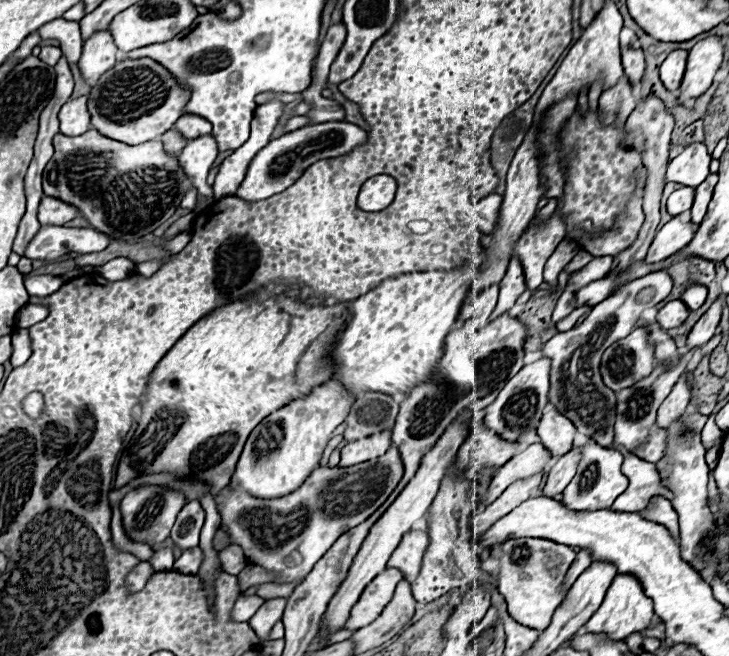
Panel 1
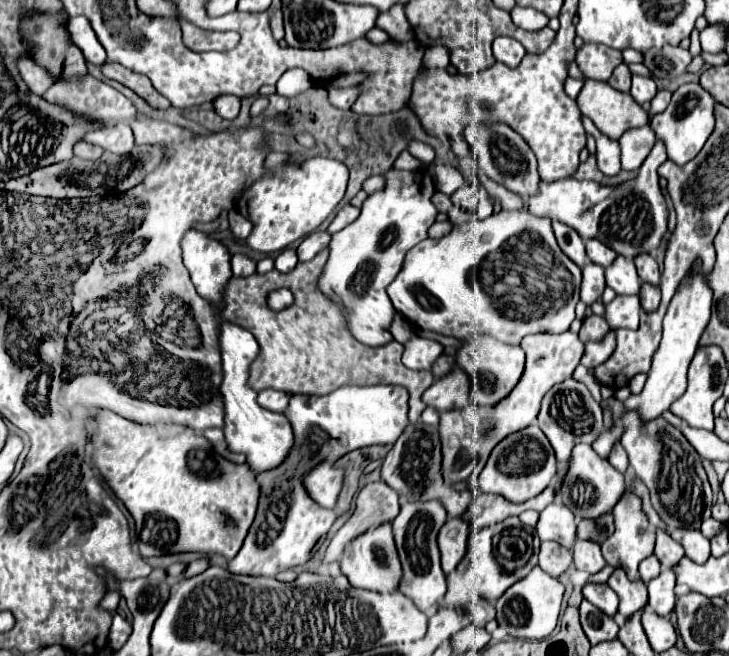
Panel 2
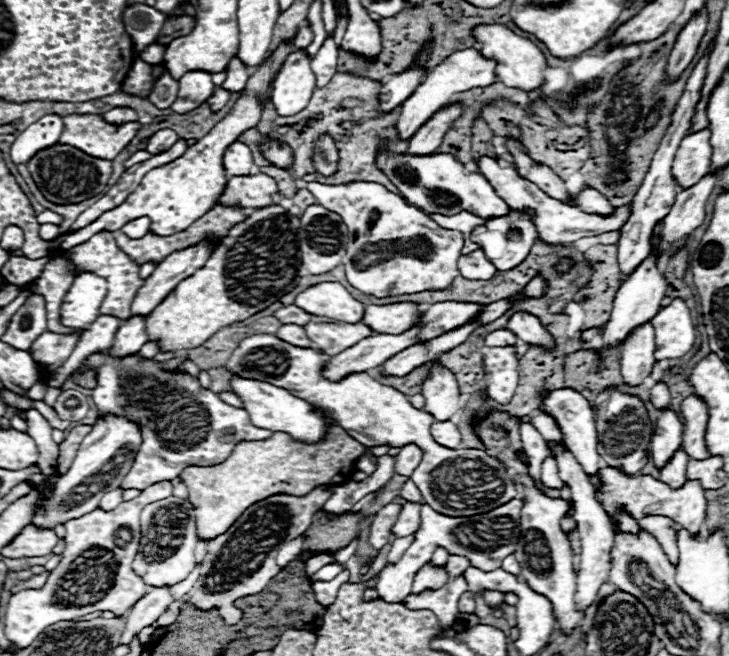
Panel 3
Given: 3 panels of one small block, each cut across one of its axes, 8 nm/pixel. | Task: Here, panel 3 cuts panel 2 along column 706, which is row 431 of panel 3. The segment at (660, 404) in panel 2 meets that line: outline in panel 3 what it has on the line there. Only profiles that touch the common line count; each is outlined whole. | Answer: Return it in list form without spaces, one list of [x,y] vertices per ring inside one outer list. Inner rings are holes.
[[[236,374],[230,376],[230,386],[232,386],[234,394],[242,400],[244,410],[252,418],[252,424],[256,424],[260,428],[268,428],[272,432],[288,432],[292,438],[304,440],[304,442],[316,442],[324,436],[326,424],[330,420],[324,418],[320,412],[312,412],[310,404],[306,400],[296,398],[292,392],[288,392],[284,388],[276,388],[274,384],[264,384],[260,380],[240,378]]]

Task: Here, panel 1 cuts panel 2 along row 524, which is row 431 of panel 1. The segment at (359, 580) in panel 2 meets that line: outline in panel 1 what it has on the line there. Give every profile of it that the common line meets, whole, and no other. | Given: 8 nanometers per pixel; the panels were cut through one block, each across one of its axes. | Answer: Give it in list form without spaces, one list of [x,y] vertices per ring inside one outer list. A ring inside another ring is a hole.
[[[382,430],[378,434],[348,442],[342,448],[340,466],[352,466],[352,464],[358,464],[358,462],[366,462],[366,460],[378,458],[388,448],[390,448],[390,430]]]

